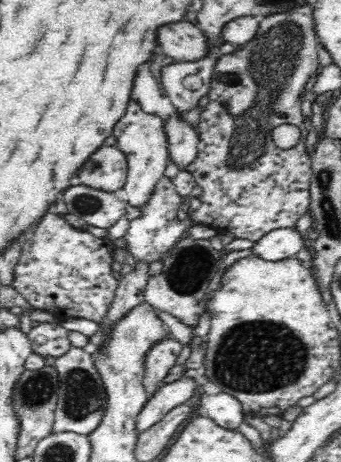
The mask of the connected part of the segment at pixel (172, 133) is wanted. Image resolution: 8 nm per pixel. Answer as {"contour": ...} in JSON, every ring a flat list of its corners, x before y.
{"contour":[[178,111,166,119,164,125,168,140,169,159,183,169,198,155,200,132]]}

